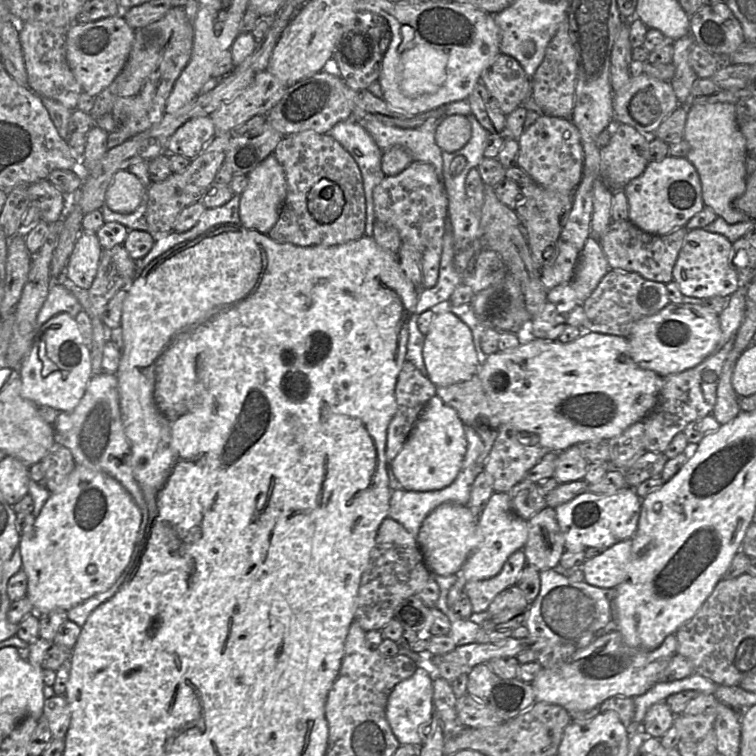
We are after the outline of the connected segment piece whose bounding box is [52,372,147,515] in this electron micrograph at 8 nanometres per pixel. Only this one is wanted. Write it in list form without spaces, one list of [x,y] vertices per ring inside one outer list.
[[[102,372],[94,375],[79,404],[72,411],[60,412],[52,426],[54,442],[70,451],[76,465],[101,471],[116,479],[130,493],[144,515],[147,504],[133,478],[131,451],[121,419],[116,374]]]

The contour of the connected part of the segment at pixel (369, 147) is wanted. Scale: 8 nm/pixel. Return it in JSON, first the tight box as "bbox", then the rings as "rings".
{"bbox":[328,118,386,236],"rings":[[[351,118],[337,123],[328,134],[339,142],[357,163],[363,179],[366,199],[366,236],[373,235],[375,222],[373,190],[386,177],[381,169],[383,151],[359,120]]]}

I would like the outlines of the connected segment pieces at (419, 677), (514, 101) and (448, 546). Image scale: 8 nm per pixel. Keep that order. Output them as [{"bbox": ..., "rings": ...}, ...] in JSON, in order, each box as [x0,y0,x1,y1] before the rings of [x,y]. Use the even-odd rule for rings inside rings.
[{"bbox":[385,667,434,748],"rings":[[[418,667],[411,677],[398,683],[390,693],[385,716],[393,734],[401,745],[417,746],[418,748],[422,746],[426,736],[426,727],[429,726],[434,713],[432,702],[434,679],[424,669]]]},{"bbox":[481,53,531,116],"rings":[[[500,53],[483,71],[481,81],[507,116],[529,98],[531,78],[516,59]]]},{"bbox":[417,503,478,575],"rings":[[[443,503],[424,519],[417,540],[424,562],[432,574],[455,575],[477,545],[478,517],[467,505]]]}]

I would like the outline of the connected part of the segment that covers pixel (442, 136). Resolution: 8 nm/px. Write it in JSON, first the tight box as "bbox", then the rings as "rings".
{"bbox":[435,115,471,153],"rings":[[[465,115],[443,117],[436,128],[435,141],[442,151],[453,153],[463,148],[471,137],[471,123]]]}

